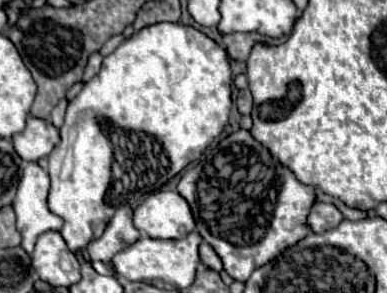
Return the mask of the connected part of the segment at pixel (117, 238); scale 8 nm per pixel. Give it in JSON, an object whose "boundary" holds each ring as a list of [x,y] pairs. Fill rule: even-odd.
{"boundary":[[[126,205],[114,213],[114,217],[108,221],[102,237],[90,241],[86,251],[92,261],[108,263],[118,251],[122,251],[124,247],[138,241],[138,237],[140,237],[140,233],[132,223],[132,209]]]}

